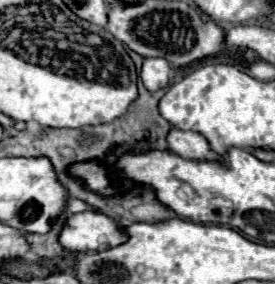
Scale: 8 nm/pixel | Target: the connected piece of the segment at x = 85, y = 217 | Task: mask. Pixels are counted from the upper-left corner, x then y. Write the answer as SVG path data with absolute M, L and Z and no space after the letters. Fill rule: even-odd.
M69 198L66 212L74 214L68 218L66 226L60 232L60 244L70 252L88 252L88 250L108 250L120 246L128 240L126 230L110 216L96 210L84 201ZM86 211L88 212L82 212Z

